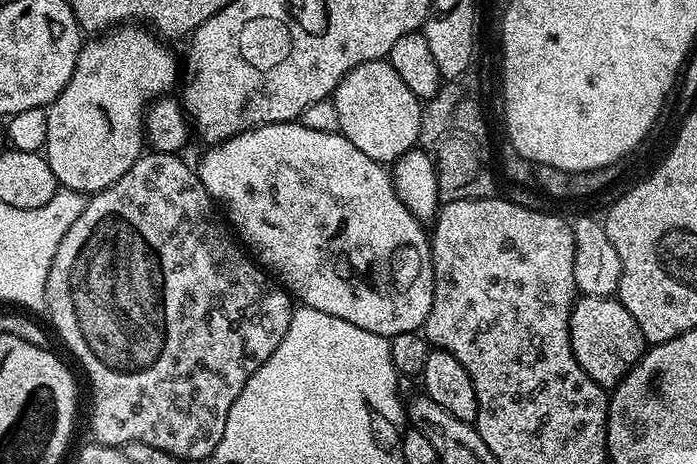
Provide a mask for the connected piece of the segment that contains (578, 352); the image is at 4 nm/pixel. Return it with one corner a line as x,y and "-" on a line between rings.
581,295
570,314
570,346
574,350
574,358
578,358
578,366
594,378
604,389
611,390
620,383
625,376
640,361
640,357
646,351
646,341
638,322
630,318
630,310
620,304
619,299
607,296
585,296

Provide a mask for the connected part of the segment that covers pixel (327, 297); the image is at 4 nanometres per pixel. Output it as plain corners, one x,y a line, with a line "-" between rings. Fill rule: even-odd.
299,122
263,124
257,128
251,128
249,132
239,132
238,135
224,140
220,144
211,145
207,151
208,153
201,158
200,164
198,163
202,186
206,186
213,201
226,213
227,223
235,229
239,239
250,249
251,255
303,307
322,310
322,314
342,318
342,322
362,326
362,330
370,330
370,334
389,338
407,332
419,333
423,329
434,298
434,270
432,269
430,236
422,221
414,214
410,214
410,210
406,210
404,203
396,196
396,188
392,184
389,169
385,165
380,164
374,158
366,158
366,154
362,154
362,150
358,150
358,146
354,146
354,142
350,142
346,137
340,135
339,131
314,130

